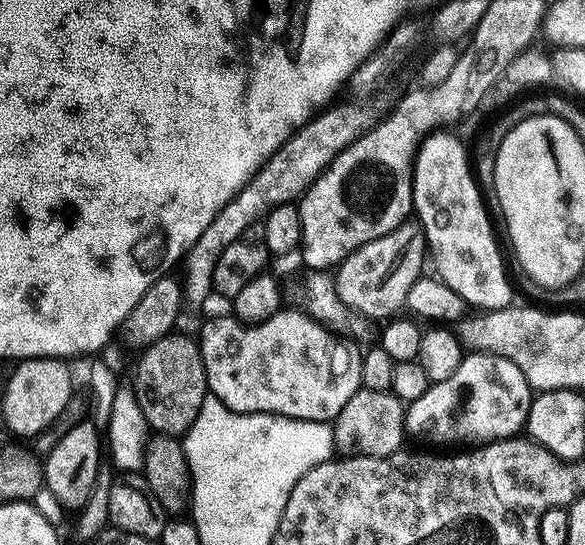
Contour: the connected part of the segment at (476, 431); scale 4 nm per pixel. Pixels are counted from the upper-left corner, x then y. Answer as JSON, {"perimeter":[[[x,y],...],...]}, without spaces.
{"perimeter":[[[481,353],[483,362],[467,362],[467,366],[459,366],[449,380],[441,380],[430,386],[415,402],[406,407],[407,429],[415,432],[420,430],[428,434],[435,442],[475,442],[471,444],[486,444],[499,442],[503,438],[514,438],[527,425],[530,406],[533,399],[533,387],[528,382],[528,376],[520,367],[513,363],[507,366],[505,362],[491,362],[491,353]]]}

